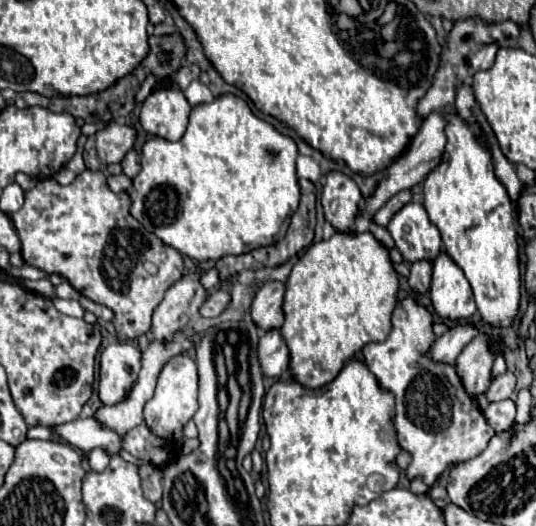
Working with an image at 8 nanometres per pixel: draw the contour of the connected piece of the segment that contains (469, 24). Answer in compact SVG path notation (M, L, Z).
M471 19L457 21L453 25L453 31L447 37L447 49L441 53L441 65L435 73L435 81L433 81L431 89L427 91L427 95L419 101L417 113L425 119L431 111L453 103L455 101L455 85L469 83L477 71L489 69L493 65L495 53L501 47L515 47L517 39L519 39L519 27L513 21L503 21L497 25L483 25L481 21L475 23Z

